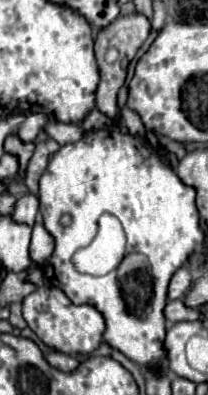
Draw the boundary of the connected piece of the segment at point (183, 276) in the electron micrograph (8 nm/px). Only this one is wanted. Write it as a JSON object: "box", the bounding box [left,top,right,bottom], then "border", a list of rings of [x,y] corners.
{"box":[167,265,191,299],"border":[[[183,265],[183,267],[179,267],[175,273],[173,273],[173,277],[171,277],[171,281],[169,281],[169,287],[167,287],[167,299],[181,299],[183,295],[185,295],[185,291],[191,287],[191,273],[189,273],[189,267],[187,265]]]}

